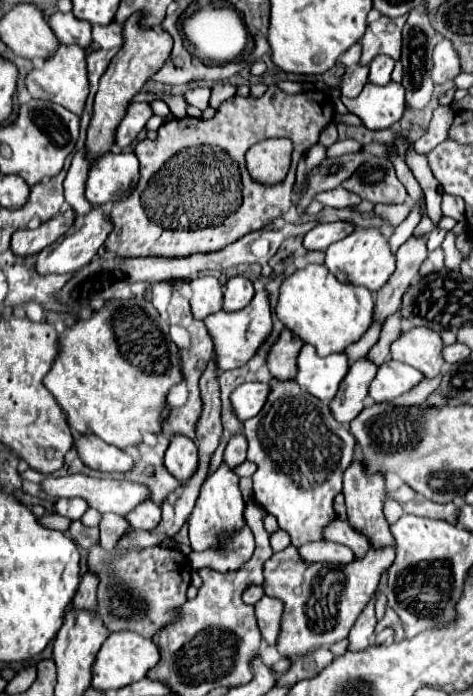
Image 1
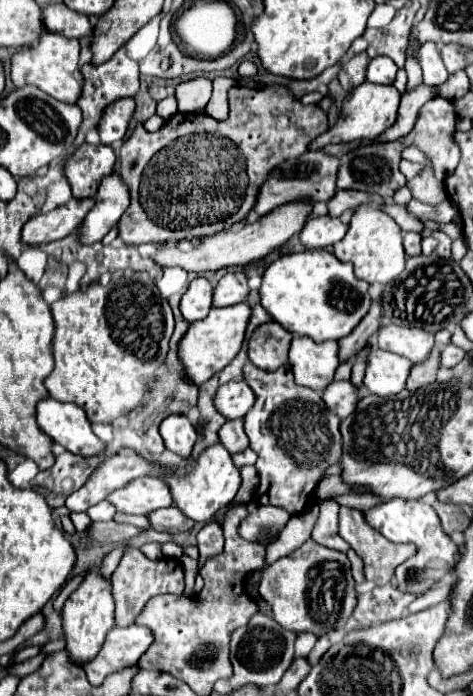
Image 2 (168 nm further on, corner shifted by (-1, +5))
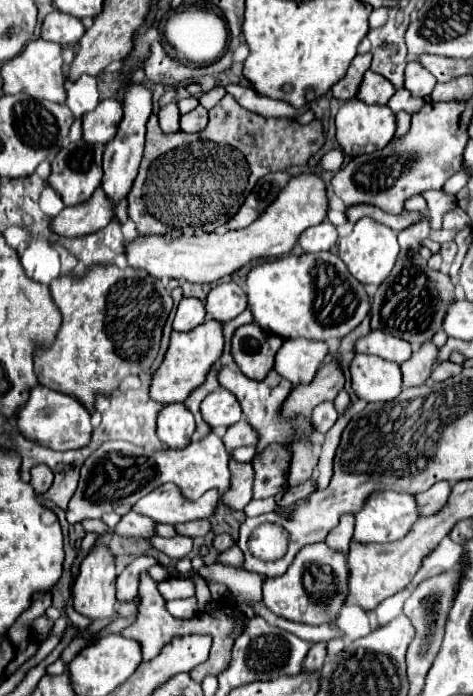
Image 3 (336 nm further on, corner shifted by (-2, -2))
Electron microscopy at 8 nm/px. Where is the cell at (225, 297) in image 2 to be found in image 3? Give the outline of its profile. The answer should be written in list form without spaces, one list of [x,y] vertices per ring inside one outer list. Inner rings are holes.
[[[233,280],[223,282],[215,286],[207,300],[205,300],[205,310],[219,322],[229,322],[235,316],[239,316],[247,308],[247,294],[245,290],[235,284]]]

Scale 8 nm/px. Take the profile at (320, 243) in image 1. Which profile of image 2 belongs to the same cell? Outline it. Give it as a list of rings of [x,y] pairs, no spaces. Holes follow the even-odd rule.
[[[312,217],[306,221],[304,229],[300,231],[300,241],[304,247],[332,247],[340,241],[348,231],[348,225],[342,223],[338,217]]]

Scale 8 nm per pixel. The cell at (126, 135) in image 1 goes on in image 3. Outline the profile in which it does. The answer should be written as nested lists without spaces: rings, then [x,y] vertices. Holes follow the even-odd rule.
[[[101,100],[99,106],[83,116],[83,138],[91,144],[107,144],[119,128],[123,106],[117,100]]]

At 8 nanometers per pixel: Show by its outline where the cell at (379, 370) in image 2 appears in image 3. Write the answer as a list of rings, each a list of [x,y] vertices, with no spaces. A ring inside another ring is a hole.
[[[357,354],[349,372],[357,398],[365,402],[387,402],[401,392],[401,368],[395,362]]]

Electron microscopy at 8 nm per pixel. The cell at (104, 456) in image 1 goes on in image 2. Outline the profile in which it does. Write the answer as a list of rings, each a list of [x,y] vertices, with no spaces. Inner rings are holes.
[[[44,397],[36,403],[36,421],[42,433],[70,453],[92,457],[104,451],[106,443],[92,433],[86,413],[74,403],[62,403],[52,397]]]

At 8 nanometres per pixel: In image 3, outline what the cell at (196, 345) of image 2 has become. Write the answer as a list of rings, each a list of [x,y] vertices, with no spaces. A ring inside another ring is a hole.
[[[207,320],[197,328],[193,328],[191,332],[173,332],[165,360],[153,374],[151,398],[163,404],[175,404],[175,402],[183,404],[183,400],[187,400],[187,396],[195,388],[199,388],[199,384],[203,384],[211,366],[221,358],[223,348],[225,348],[223,322],[217,320]]]

